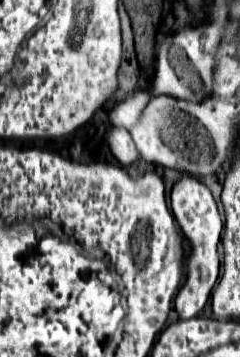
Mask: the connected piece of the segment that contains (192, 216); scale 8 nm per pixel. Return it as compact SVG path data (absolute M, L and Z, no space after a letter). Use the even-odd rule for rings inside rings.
M182 177L172 187L172 213L182 227L184 235L190 239L192 255L188 259L188 277L180 293L176 295L174 307L180 315L180 319L192 319L196 317L202 307L206 305L212 287L216 285L218 273L220 273L220 259L218 259L218 243L224 227L223 218L218 211L218 205L210 193L210 189L198 179L198 177Z

